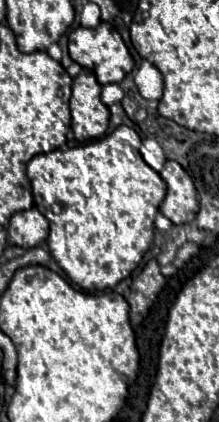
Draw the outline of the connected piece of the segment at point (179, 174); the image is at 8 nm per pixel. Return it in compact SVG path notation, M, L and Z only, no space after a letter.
M168 160L164 164L160 176L168 186L166 198L160 204L160 212L174 224L192 222L198 214L198 200L196 200L196 188L192 178L174 160Z

